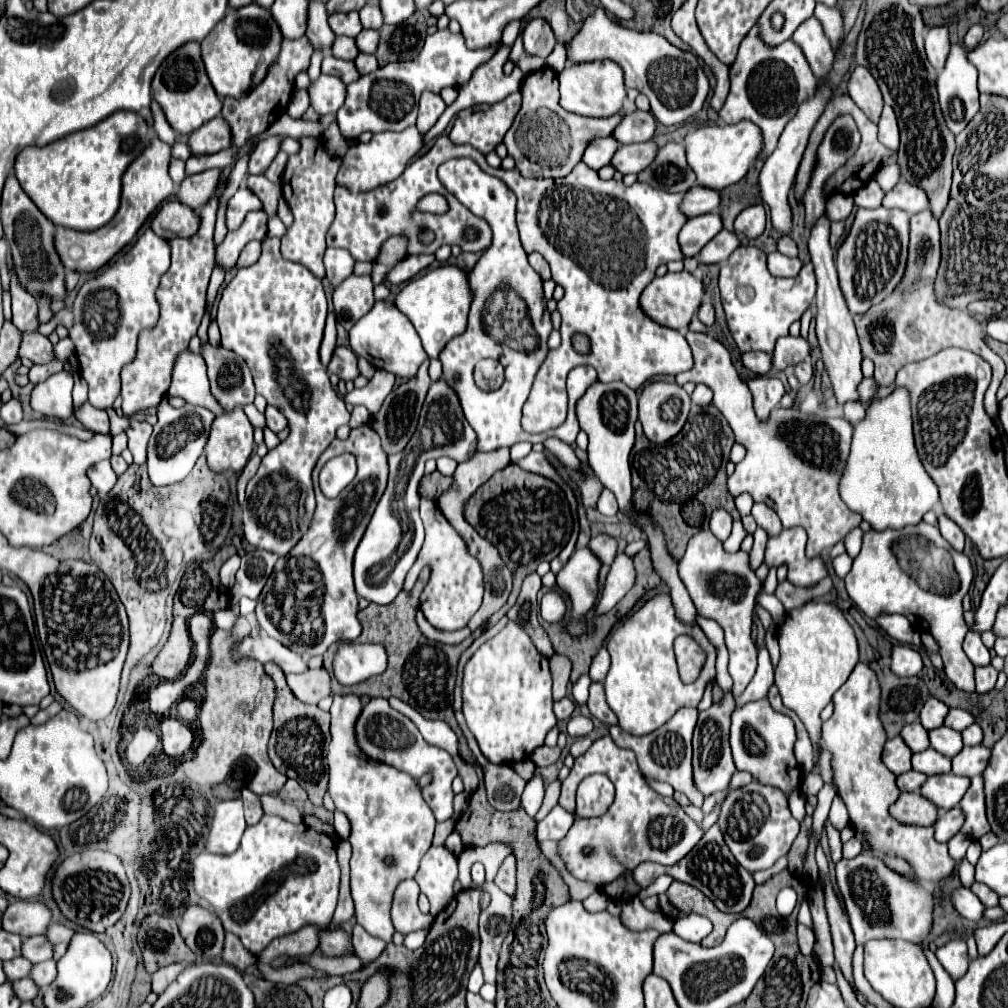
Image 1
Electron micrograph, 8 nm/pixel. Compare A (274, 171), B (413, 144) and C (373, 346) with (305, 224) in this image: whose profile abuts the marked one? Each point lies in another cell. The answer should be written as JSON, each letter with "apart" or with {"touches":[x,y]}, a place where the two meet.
{"A":{"touches":[284,169]},"B":{"touches":[336,172]},"C":"apart"}

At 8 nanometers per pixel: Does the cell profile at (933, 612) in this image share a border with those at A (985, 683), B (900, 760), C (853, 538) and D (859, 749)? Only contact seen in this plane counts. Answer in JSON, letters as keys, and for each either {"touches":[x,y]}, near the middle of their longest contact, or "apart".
{"A":{"touches":[973,679]},"B":"apart","C":{"touches":[860,545]},"D":"apart"}

